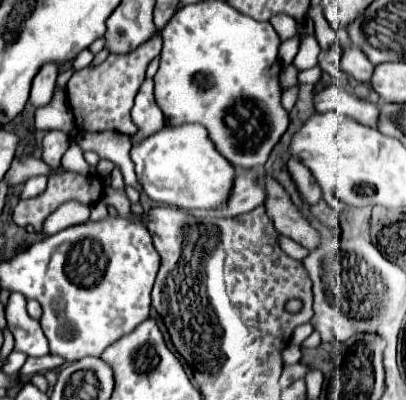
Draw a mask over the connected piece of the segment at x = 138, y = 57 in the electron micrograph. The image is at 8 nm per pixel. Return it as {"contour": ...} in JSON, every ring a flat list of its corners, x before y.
{"contour":[[153,38,129,54,109,54,99,66,87,66,75,72,67,82,67,98,75,114,75,124,79,128,79,116,83,116,83,132,103,132,115,130,121,134,133,134,137,128,131,120,133,100,145,80,145,70,149,62,161,52,161,38]]}

